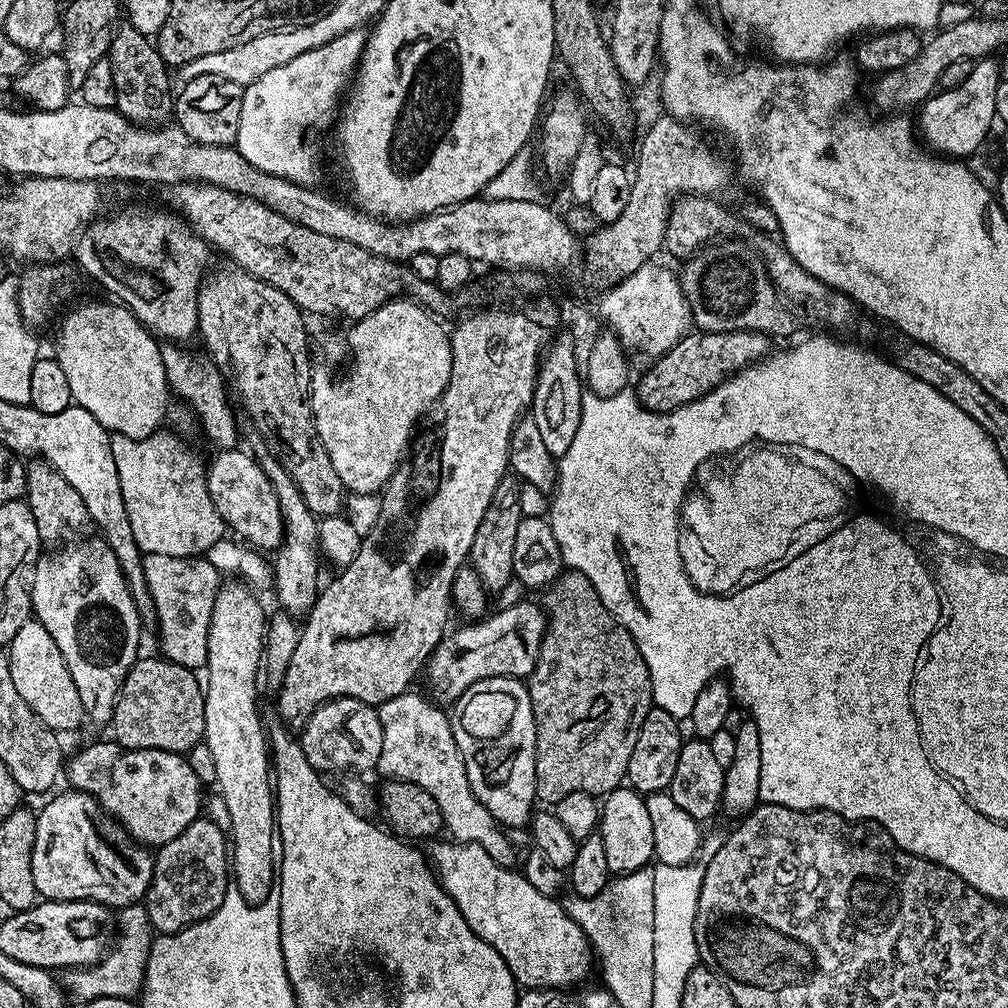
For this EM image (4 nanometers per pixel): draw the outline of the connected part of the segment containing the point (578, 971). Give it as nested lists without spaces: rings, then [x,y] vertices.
[[[447,842],[436,844],[430,852],[430,863],[440,881],[440,887],[446,889],[448,896],[458,906],[462,918],[466,918],[466,926],[482,938],[498,954],[502,954],[502,962],[510,968],[510,974],[517,985],[524,990],[568,990],[580,986],[591,972],[594,972],[594,953],[588,943],[586,934],[574,923],[564,910],[559,899],[541,894],[534,890],[530,882],[519,871],[504,868],[482,846],[477,844],[461,844]]]

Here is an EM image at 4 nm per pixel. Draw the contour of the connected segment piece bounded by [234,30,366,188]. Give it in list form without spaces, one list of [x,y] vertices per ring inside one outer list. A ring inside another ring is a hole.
[[[363,31],[347,32],[342,34],[342,38],[334,38],[334,42],[326,42],[326,46],[318,46],[318,50],[309,50],[307,54],[293,58],[291,62],[286,62],[286,66],[274,66],[274,70],[262,74],[258,82],[245,87],[234,147],[242,154],[242,158],[246,158],[246,162],[250,162],[250,166],[258,166],[258,170],[286,178],[286,182],[302,188],[316,188],[319,185],[319,180],[324,176],[324,164],[320,161],[320,131],[328,123],[328,127],[333,123],[341,107],[350,77],[364,53],[365,39]]]

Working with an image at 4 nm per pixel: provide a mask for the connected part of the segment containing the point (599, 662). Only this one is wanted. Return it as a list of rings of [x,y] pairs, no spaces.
[[[571,570],[563,571],[553,584],[543,589],[542,596],[544,596],[542,607],[546,617],[546,627],[536,665],[526,678],[526,683],[530,694],[530,702],[532,703],[534,722],[536,723],[536,761],[534,762],[536,798],[537,801],[543,803],[545,800],[548,803],[545,805],[554,806],[559,800],[566,798],[566,794],[588,792],[590,795],[600,798],[625,783],[628,767],[630,766],[630,754],[634,754],[634,742],[638,742],[638,730],[642,730],[642,722],[646,722],[646,714],[650,714],[650,710],[654,705],[652,702],[650,670],[646,666],[634,638],[617,622],[614,614],[610,614],[610,610],[606,610],[602,598],[598,598],[598,590],[590,582],[590,578],[586,578],[586,574]]]

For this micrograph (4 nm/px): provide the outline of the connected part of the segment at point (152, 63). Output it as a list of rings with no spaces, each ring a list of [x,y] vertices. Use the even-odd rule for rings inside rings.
[[[127,22],[115,25],[112,42],[108,48],[106,59],[114,70],[114,90],[116,91],[116,111],[120,112],[133,124],[160,126],[164,120],[173,115],[174,96],[168,93],[169,65],[160,57],[155,43],[144,36]]]

